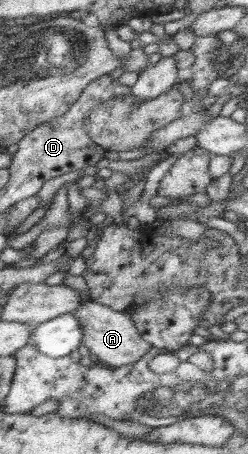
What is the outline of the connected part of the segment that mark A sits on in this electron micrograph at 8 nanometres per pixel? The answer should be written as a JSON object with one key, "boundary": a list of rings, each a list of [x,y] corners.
{"boundary":[[[89,300],[72,315],[76,316],[80,323],[80,331],[82,331],[80,345],[87,347],[105,367],[120,368],[134,364],[151,349],[151,346],[138,334],[134,323],[124,312],[116,312],[106,305]]]}

